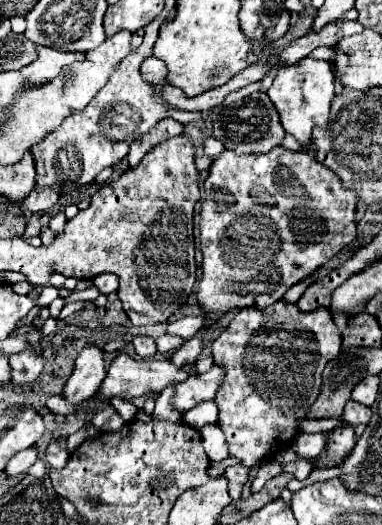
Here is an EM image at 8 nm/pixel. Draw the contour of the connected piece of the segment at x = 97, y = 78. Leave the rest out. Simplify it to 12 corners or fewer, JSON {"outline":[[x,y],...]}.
{"outline":[[120,29],[72,69],[72,111],[86,107],[134,51]]}

